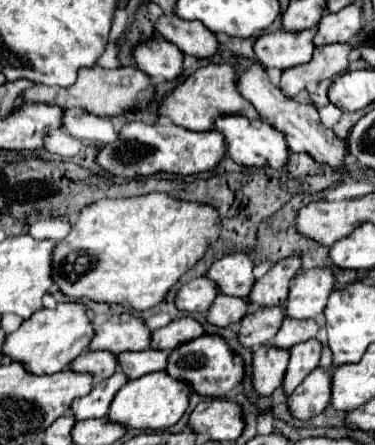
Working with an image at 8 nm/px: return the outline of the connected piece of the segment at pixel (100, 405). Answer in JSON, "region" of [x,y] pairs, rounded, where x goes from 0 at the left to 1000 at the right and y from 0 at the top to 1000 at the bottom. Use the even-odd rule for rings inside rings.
{"region":[[[309,834],[309,843],[261,856],[245,879],[213,897],[203,897],[187,910],[192,933],[203,933],[203,942],[245,942],[245,937],[283,937],[288,915],[309,888],[309,879],[336,861],[336,843],[325,834]]]}

